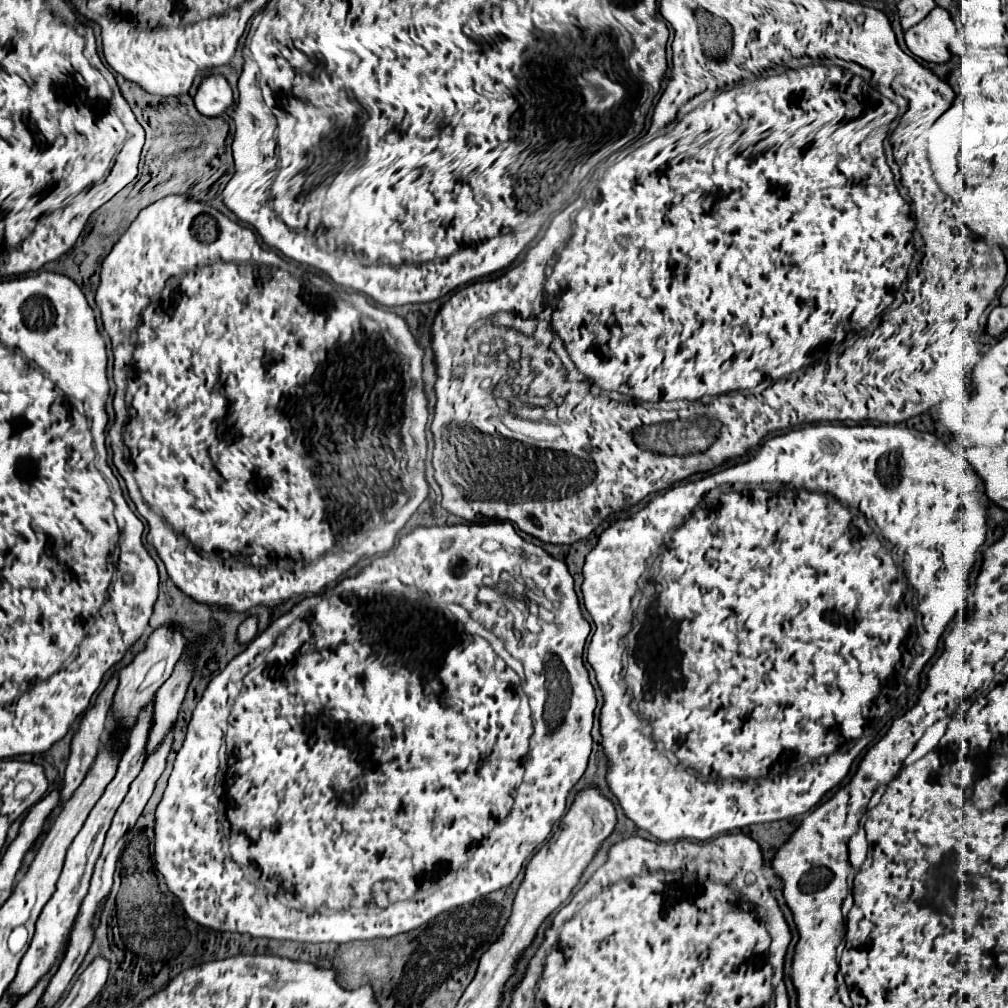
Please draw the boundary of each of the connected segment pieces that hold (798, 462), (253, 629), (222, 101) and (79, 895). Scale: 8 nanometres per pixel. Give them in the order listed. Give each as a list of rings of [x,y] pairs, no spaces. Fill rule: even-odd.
[[[820,423],[811,424],[811,426],[803,426],[803,428],[797,428],[797,430],[789,430],[787,434],[779,434],[779,436],[767,438],[767,440],[761,444],[759,452],[753,454],[749,460],[739,462],[739,464],[735,464],[735,466],[731,466],[731,468],[727,468],[727,470],[721,470],[721,472],[717,472],[717,474],[709,474],[709,476],[705,476],[705,478],[701,478],[701,480],[673,486],[673,488],[669,488],[667,492],[657,494],[655,498],[651,498],[651,500],[645,504],[645,508],[641,508],[639,512],[635,512],[633,516],[613,520],[613,522],[609,524],[609,528],[605,528],[605,530],[601,532],[597,546],[587,554],[587,560],[585,560],[585,566],[583,566],[583,578],[585,578],[585,580],[583,580],[581,590],[583,590],[585,608],[587,608],[587,612],[591,614],[593,622],[595,622],[595,626],[597,626],[597,630],[595,630],[595,634],[593,634],[593,638],[591,638],[591,646],[589,646],[587,660],[589,660],[589,664],[593,666],[593,670],[597,672],[597,682],[599,682],[599,688],[601,688],[603,698],[605,698],[605,704],[603,704],[601,714],[599,714],[601,736],[603,736],[603,742],[601,742],[601,744],[603,744],[603,752],[605,752],[605,758],[607,758],[607,776],[605,776],[605,778],[607,778],[609,790],[611,790],[611,792],[615,794],[615,798],[619,800],[619,806],[623,808],[625,816],[627,816],[629,820],[633,820],[633,822],[637,824],[637,828],[647,830],[651,836],[659,838],[661,842],[685,840],[685,838],[687,838],[687,840],[705,842],[705,840],[711,840],[711,838],[715,838],[715,836],[719,836],[719,834],[727,834],[727,832],[731,832],[731,830],[735,830],[735,828],[745,828],[745,826],[751,826],[751,824],[775,822],[775,820],[785,820],[785,818],[793,818],[793,816],[805,814],[805,812],[811,810],[831,788],[835,788],[837,784],[841,784],[843,778],[849,774],[853,760],[855,760],[862,750],[866,748],[866,746],[863,747],[863,734],[865,734],[865,730],[867,730],[869,726],[875,726],[879,720],[881,721],[880,723],[886,724],[890,719],[894,718],[890,716],[890,713],[886,716],[885,714],[891,712],[891,710],[895,708],[895,704],[897,704],[897,698],[903,696],[903,694],[907,692],[905,674],[907,674],[907,682],[909,682],[909,694],[915,694],[915,690],[919,688],[919,674],[921,674],[923,666],[929,662],[929,658],[937,652],[939,638],[943,636],[947,624],[951,622],[954,615],[957,616],[957,612],[966,612],[968,610],[969,600],[967,600],[967,596],[969,594],[969,584],[967,584],[967,578],[969,578],[969,572],[971,572],[971,568],[973,568],[977,556],[983,554],[985,542],[987,542],[985,506],[983,506],[983,504],[987,504],[985,486],[983,486],[981,478],[973,472],[973,466],[965,460],[963,452],[957,448],[957,444],[955,444],[954,441],[948,441],[946,444],[934,434],[917,432],[917,430],[909,430],[909,428],[901,428],[899,425],[867,423],[863,424],[863,426],[860,426],[860,424],[847,426],[843,423]],[[721,484],[757,484],[757,488],[737,488],[737,490],[731,488],[731,490],[725,490],[725,492],[719,492],[719,490],[717,490],[717,492],[713,492],[715,496],[711,496],[711,494],[709,494],[709,496],[703,496],[701,502],[697,504],[697,496],[701,496],[701,492],[705,492],[705,488],[713,488],[713,490],[715,490],[715,488],[721,486]],[[842,500],[843,502],[844,500],[854,500],[853,503],[858,510],[851,510],[849,506],[843,506],[843,504],[841,504]],[[869,522],[875,522],[877,528],[879,528],[879,532],[873,530]],[[645,566],[647,566],[647,570],[649,570],[649,574],[651,574],[651,576],[649,576],[649,578],[651,578],[649,582],[653,584],[653,590],[649,592],[649,596],[643,594],[643,598],[641,598],[641,608],[639,608],[641,614],[639,614],[639,612],[633,614],[633,610],[631,610],[631,598],[633,598],[633,594],[637,592],[637,580],[639,580],[639,576],[645,572]],[[917,608],[921,608],[923,614],[921,614],[919,620],[915,622],[915,618],[917,618]],[[634,663],[636,663],[639,668],[643,668],[643,676],[652,679],[647,680],[641,695],[640,693],[638,695],[638,700],[637,693],[634,694],[628,688],[624,678],[627,667],[632,669],[636,668]],[[656,693],[659,693],[659,696],[663,698],[663,700],[661,699],[659,702],[646,702],[646,696],[654,696]],[[635,702],[637,702],[637,708],[638,706],[645,706],[644,708],[647,708],[647,705],[650,706],[651,713],[648,713],[648,717],[643,717],[647,716],[647,713],[642,714],[639,710],[635,710]],[[659,738],[663,738],[665,746],[669,746],[669,748],[661,748]]]
[[[251,614],[251,616],[247,616],[243,622],[241,622],[241,626],[239,626],[239,630],[237,630],[237,636],[239,636],[239,642],[243,642],[243,644],[247,644],[247,642],[251,642],[253,638],[255,638],[255,634],[257,634],[257,614]]]
[[[209,76],[195,94],[195,106],[203,116],[219,116],[233,104],[233,92],[223,76]]]
[[[155,698],[139,712],[137,724],[131,730],[129,746],[127,746],[127,750],[125,750],[125,754],[121,758],[121,764],[119,764],[119,770],[117,770],[115,778],[111,780],[111,784],[107,786],[105,794],[101,796],[101,800],[91,810],[87,822],[81,828],[81,832],[71,842],[71,846],[67,850],[67,858],[65,858],[65,866],[63,866],[61,878],[57,882],[57,890],[51,896],[51,900],[45,904],[45,908],[43,908],[43,912],[41,912],[41,916],[37,920],[35,936],[33,936],[33,940],[29,944],[29,950],[25,952],[25,956],[23,956],[23,960],[19,964],[17,976],[15,976],[15,980],[13,980],[13,984],[9,986],[7,992],[17,992],[19,996],[25,996],[25,992],[29,992],[33,988],[33,984],[37,984],[37,980],[53,966],[53,960],[57,960],[57,952],[61,950],[61,944],[63,944],[65,936],[71,930],[71,924],[73,924],[73,920],[75,920],[75,916],[79,912],[81,900],[87,896],[91,874],[93,874],[95,862],[97,862],[97,858],[101,854],[101,848],[103,848],[103,842],[105,842],[105,834],[111,828],[111,820],[113,820],[117,808],[121,806],[125,794],[129,792],[131,782],[139,776],[139,772],[141,772],[141,768],[143,768],[143,764],[147,760],[147,740],[149,740],[149,732],[153,728],[153,710],[155,710]]]

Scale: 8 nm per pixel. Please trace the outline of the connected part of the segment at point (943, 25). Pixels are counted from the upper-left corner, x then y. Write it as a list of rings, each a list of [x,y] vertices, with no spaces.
[[[941,6],[933,8],[921,24],[915,24],[905,32],[905,42],[907,48],[919,56],[925,62],[947,62],[951,52],[949,52],[949,42],[955,34],[955,24],[949,16],[949,12]]]

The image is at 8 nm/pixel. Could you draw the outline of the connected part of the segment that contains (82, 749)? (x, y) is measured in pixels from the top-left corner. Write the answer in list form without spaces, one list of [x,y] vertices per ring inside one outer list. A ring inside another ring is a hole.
[[[113,674],[109,678],[109,682],[103,686],[93,708],[81,716],[79,728],[71,740],[71,758],[69,758],[69,764],[65,770],[61,802],[69,800],[69,796],[77,790],[77,786],[83,782],[87,770],[91,768],[91,764],[99,752],[115,690],[117,690],[117,674]]]

